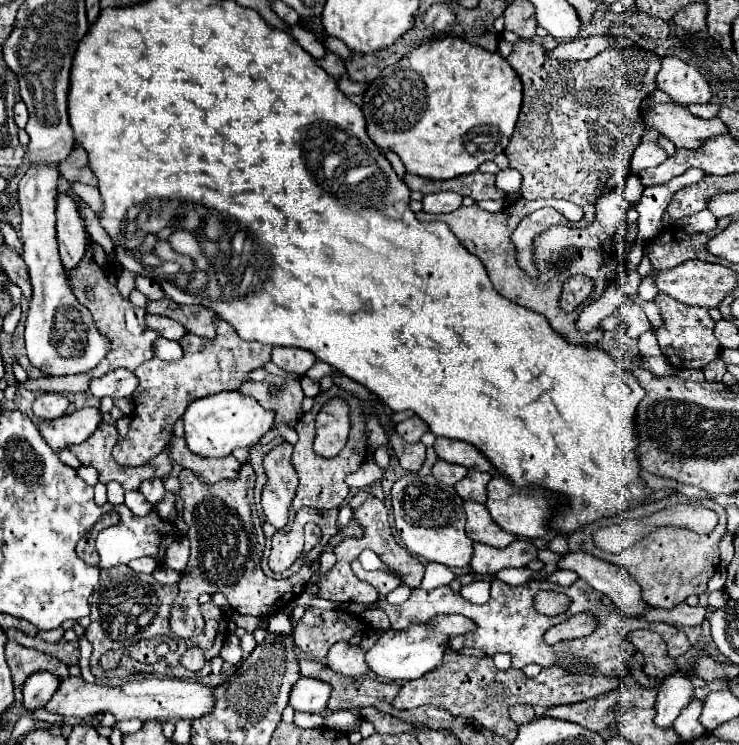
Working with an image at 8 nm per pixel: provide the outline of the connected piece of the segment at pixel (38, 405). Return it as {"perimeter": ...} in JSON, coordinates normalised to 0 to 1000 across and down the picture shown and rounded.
{"perimeter":[[[60,526],[46,537],[43,553],[49,561],[54,564],[70,564],[70,561],[81,561],[89,556],[92,548],[92,534],[87,529],[76,529],[76,526]]]}

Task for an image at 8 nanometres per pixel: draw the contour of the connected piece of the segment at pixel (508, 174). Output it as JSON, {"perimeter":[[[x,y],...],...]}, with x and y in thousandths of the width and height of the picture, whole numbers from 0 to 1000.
{"perimeter":[[[682,226],[674,231],[671,236],[671,250],[682,258],[687,258],[687,247],[690,250],[701,250],[704,247],[704,231],[698,231],[696,226]]]}

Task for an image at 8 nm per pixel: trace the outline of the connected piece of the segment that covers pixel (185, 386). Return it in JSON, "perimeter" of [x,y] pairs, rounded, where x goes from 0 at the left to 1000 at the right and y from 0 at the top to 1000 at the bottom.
{"perimeter":[[[295,430],[292,440],[295,443],[290,456],[276,456],[260,448],[249,451],[244,456],[244,464],[249,467],[249,483],[222,486],[206,481],[184,494],[181,502],[187,505],[189,515],[179,532],[181,556],[173,585],[154,601],[154,615],[160,617],[160,623],[200,623],[200,617],[225,604],[230,591],[230,574],[235,574],[235,566],[252,553],[260,537],[295,529],[303,523],[322,523],[325,515],[333,510],[333,499],[355,494],[355,489],[365,483],[368,464],[325,456],[325,451],[319,451],[319,443],[303,430]]]}

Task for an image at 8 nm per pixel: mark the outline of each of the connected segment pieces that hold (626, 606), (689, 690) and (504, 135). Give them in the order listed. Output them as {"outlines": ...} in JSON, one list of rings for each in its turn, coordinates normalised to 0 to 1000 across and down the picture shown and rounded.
{"outlines":[[[[771,741],[755,752],[755,762],[777,765],[790,781],[809,795],[825,800],[831,811],[850,827],[866,830],[877,811],[866,803],[866,787],[839,760],[806,749],[796,741]]],[[[915,902],[915,905],[904,907],[896,915],[890,934],[888,934],[885,972],[890,972],[890,977],[907,977],[936,934],[939,934],[939,921],[936,921],[931,905]]],[[[604,48],[595,54],[582,54],[576,59],[571,59],[568,64],[560,64],[552,75],[547,75],[544,81],[539,81],[533,89],[520,91],[520,97],[514,97],[514,102],[509,107],[503,107],[495,118],[495,123],[490,126],[490,150],[495,158],[495,177],[501,183],[501,188],[517,201],[517,204],[533,204],[544,212],[549,231],[560,234],[560,236],[571,236],[579,242],[609,242],[625,234],[636,234],[641,228],[647,228],[647,223],[658,215],[666,215],[671,207],[682,204],[682,199],[690,191],[690,183],[696,177],[701,153],[704,153],[704,142],[706,142],[706,110],[698,102],[698,97],[693,94],[693,89],[674,72],[674,70],[660,70],[650,62],[639,62],[633,56],[628,56],[625,51],[617,48]]]]}

